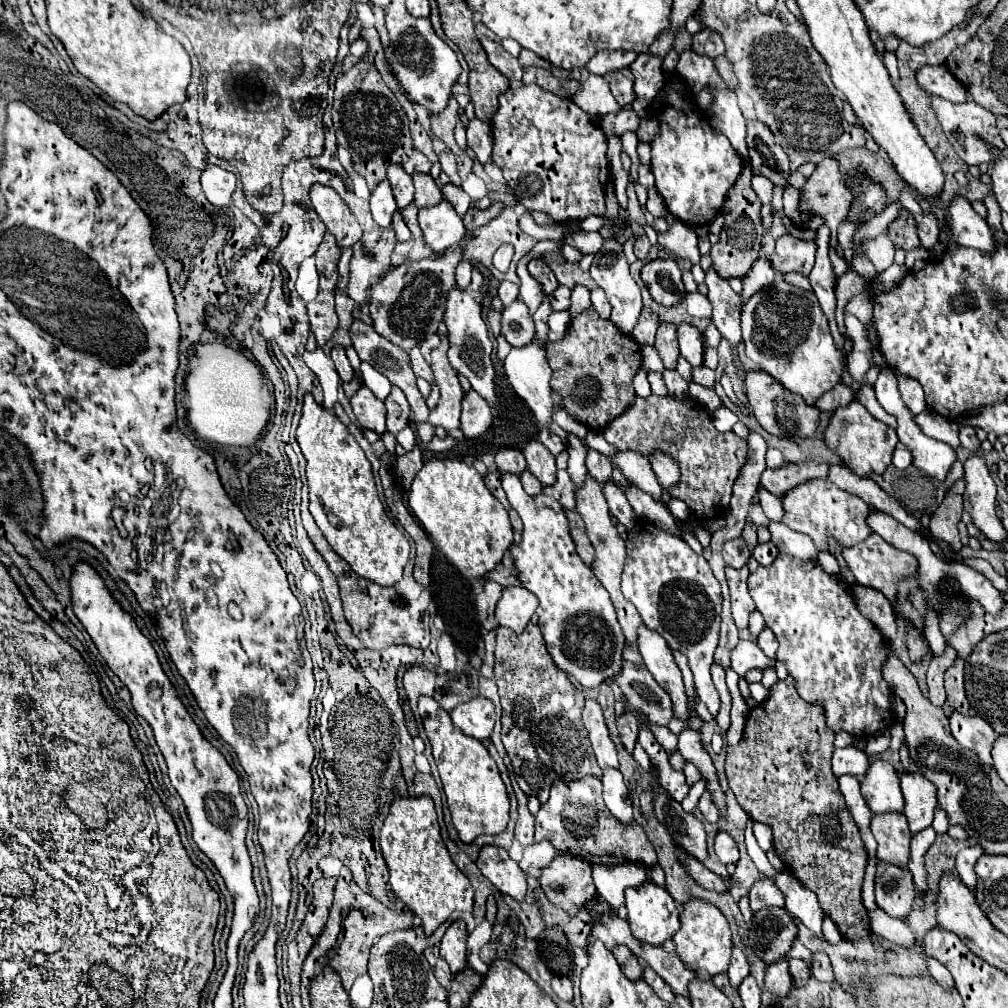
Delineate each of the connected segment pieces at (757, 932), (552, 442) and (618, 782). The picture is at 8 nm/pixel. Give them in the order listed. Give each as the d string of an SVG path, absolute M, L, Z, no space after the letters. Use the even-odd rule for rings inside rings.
M783 907L761 909L751 919L747 945L765 963L775 963L787 957L795 937L797 925Z
M541 429L541 431L539 431L539 441L541 441L553 455L559 455L559 453L565 449L563 441L561 441L555 433L551 433L549 429Z
M605 769L601 781L603 781L603 799L605 799L607 809L623 823L633 821L631 799L629 799L621 771L619 769Z

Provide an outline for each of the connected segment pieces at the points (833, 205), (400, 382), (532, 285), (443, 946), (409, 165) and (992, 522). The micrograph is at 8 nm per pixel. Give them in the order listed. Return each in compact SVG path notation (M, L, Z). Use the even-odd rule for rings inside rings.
M827 157L821 165L817 165L815 173L807 179L801 189L801 213L811 217L811 211L825 219L831 231L830 245L836 248L837 227L849 213L849 205L853 205L853 193L845 189L845 181L841 181L843 173L839 169L837 159Z
M359 319L353 321L349 333L351 333L351 339L353 339L353 347L357 349L361 361L367 361L371 367L375 367L379 373L383 373L383 375L391 381L391 385L397 385L399 389L403 389L403 393L405 393L405 397L407 397L407 401L409 401L409 405L411 405L411 409L413 409L415 419L417 419L417 421L425 421L425 419L429 417L429 407L427 407L423 395L421 395L419 389L417 389L415 373L413 373L411 361L409 361L409 353L403 351L401 347L389 343L385 337L381 337L381 335L373 329L373 325L365 325L365 323L359 321Z
M525 257L525 259L517 265L517 275L519 275L519 279L521 279L519 295L521 295L521 301L529 307L529 313L533 315L533 313L537 311L537 307L541 305L541 285L529 275L527 263L529 263L529 259Z
M457 919L455 923L451 923L451 927L445 931L445 935L443 935L441 943L439 943L441 957L449 963L451 973L461 973L467 967L465 939L467 939L465 921Z
M413 149L413 153L407 157L407 161L403 161L403 169L405 169L409 175L415 173L415 171L419 171L419 169L425 169L425 171L419 171L419 173L429 173L431 161L429 161L421 151Z
M971 455L963 463L963 509L971 515L973 523L981 529L981 533L991 539L999 541L1005 537L1003 523L995 515L995 481L985 465L983 455Z

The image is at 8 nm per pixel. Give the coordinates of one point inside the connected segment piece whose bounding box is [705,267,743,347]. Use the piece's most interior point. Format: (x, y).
(726, 303)

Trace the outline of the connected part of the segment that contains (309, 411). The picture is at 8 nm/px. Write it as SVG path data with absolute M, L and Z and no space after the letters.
M305 395L297 443L307 459L309 511L333 551L341 555L357 575L377 585L391 587L401 581L411 547L405 535L387 517L375 489L371 463L355 437L331 411Z

